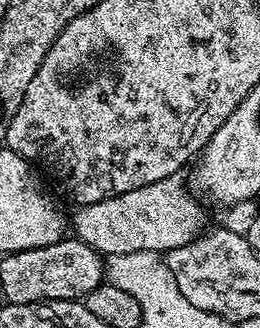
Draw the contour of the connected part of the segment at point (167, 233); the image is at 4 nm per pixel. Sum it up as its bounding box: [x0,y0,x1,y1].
[74,175,207,255]

